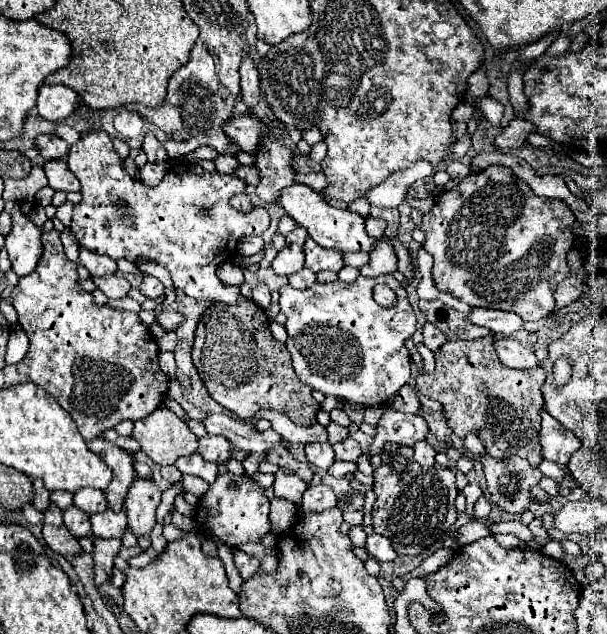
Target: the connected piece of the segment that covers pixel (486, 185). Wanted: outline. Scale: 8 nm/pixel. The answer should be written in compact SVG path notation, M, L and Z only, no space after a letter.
M493 164L481 172L473 172L469 174L467 178L463 178L455 188L451 188L443 198L441 202L429 212L423 216L423 224L421 224L421 230L427 234L427 240L423 244L423 248L433 256L433 280L435 280L435 288L437 290L443 290L443 292L451 292L457 300L469 304L469 306L475 306L475 308L497 308L497 310L513 310L515 314L519 314L523 320L541 320L541 318L547 318L555 312L555 288L561 280L565 280L569 276L569 264L567 264L567 250L571 248L573 240L575 240L575 234L573 234L573 222L575 222L575 216L573 212L569 210L569 206L563 202L563 200L557 200L557 198L543 198L543 196L537 196L521 178L517 178L513 174L511 168L507 166L501 166L501 164Z

